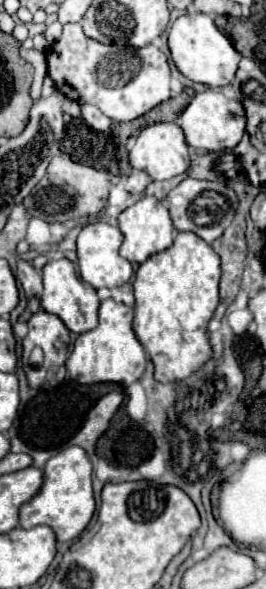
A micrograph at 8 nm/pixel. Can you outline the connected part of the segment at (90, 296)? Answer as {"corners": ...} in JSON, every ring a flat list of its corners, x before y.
{"corners":[[69,259,49,261,43,267,41,277,43,277,43,293,41,293,43,311,57,315,65,323,65,327,73,333,85,333,97,327,97,309,99,309,97,291,79,279,77,269]]}

